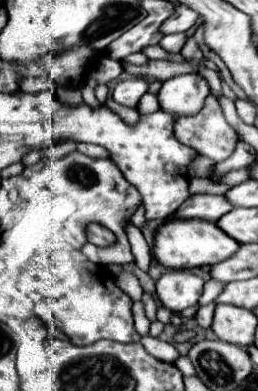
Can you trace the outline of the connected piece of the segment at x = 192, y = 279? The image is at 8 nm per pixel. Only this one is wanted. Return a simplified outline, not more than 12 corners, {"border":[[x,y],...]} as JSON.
{"border":[[166,271],[156,283],[164,307],[180,313],[198,303],[202,277]]}

